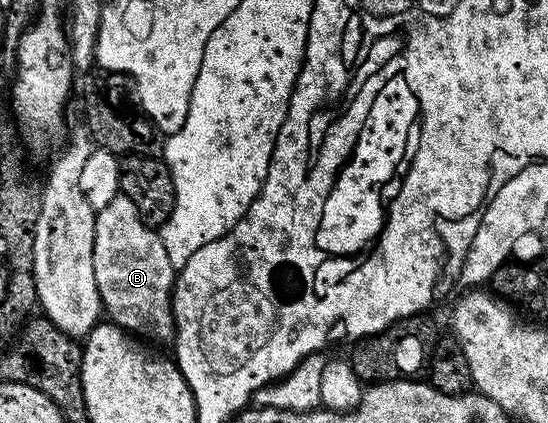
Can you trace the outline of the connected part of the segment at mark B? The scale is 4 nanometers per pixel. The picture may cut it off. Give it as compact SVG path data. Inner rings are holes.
M116 195L106 209L96 212L94 225L94 281L98 281L98 293L107 318L117 327L133 336L145 335L148 339L168 339L174 335L170 296L176 283L177 268L173 267L166 245L162 245L159 230L148 227L142 221L134 201L125 195Z

